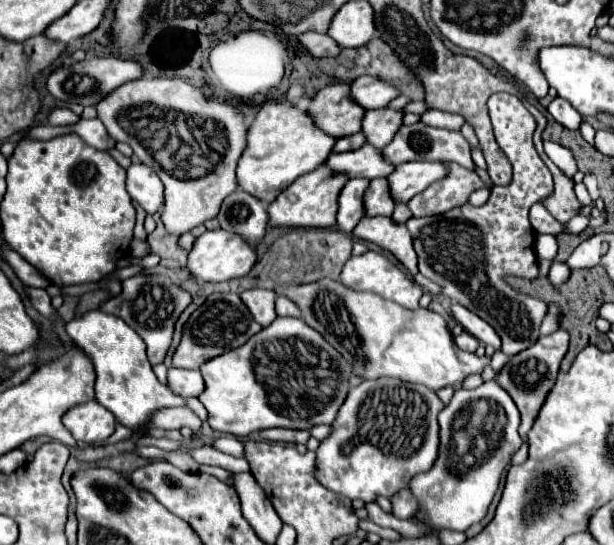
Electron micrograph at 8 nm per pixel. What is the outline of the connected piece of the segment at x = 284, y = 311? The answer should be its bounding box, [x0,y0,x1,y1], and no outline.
[276,295,302,319]

